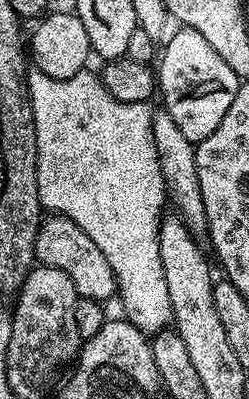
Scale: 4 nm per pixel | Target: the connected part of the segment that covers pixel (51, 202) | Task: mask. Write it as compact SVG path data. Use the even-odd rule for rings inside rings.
M86 68L75 72L67 80L55 80L54 78L45 78L45 94L37 95L41 86L35 80L29 82L29 92L31 97L31 112L37 115L38 123L43 124L43 132L37 136L37 155L39 156L39 200L46 211L53 214L61 214L64 218L70 218L91 240L95 240L95 245L99 247L99 252L107 256L107 264L111 264L111 272L115 272L117 281L117 294L121 298L121 310L126 322L135 324L147 336L157 334L159 331L166 329L173 321L171 312L171 296L167 296L167 284L163 280L163 260L159 260L159 228L163 217L163 209L167 204L167 191L163 172L159 168L159 156L155 152L155 136L151 136L151 124L153 123L153 113L149 102L136 102L127 104L123 100L115 100L107 88L103 88L100 77L96 73L92 74L92 69Z

